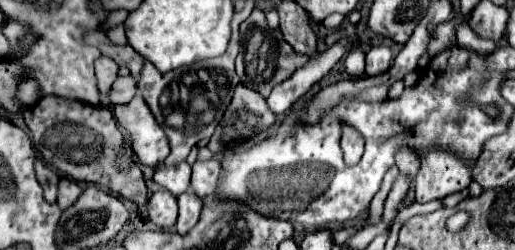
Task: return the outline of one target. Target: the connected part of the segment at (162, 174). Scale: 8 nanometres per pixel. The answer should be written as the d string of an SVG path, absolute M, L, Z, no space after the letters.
M181 161L177 165L157 167L153 179L155 179L155 183L169 189L177 197L177 195L189 191L189 187L191 187L191 165L187 161Z

